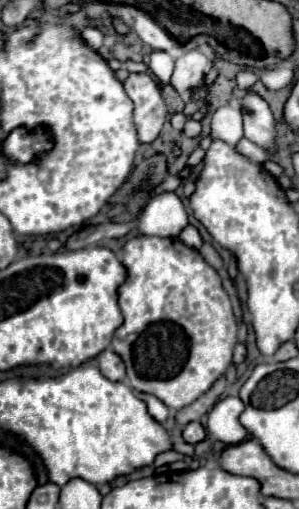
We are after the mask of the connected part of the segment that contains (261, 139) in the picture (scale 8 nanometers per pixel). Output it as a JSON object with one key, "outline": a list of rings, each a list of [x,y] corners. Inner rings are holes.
{"outline":[[[245,91],[245,95],[239,101],[239,109],[243,113],[243,125],[245,125],[245,137],[253,143],[257,143],[263,149],[275,151],[275,119],[269,109],[269,103],[253,93]]]}

